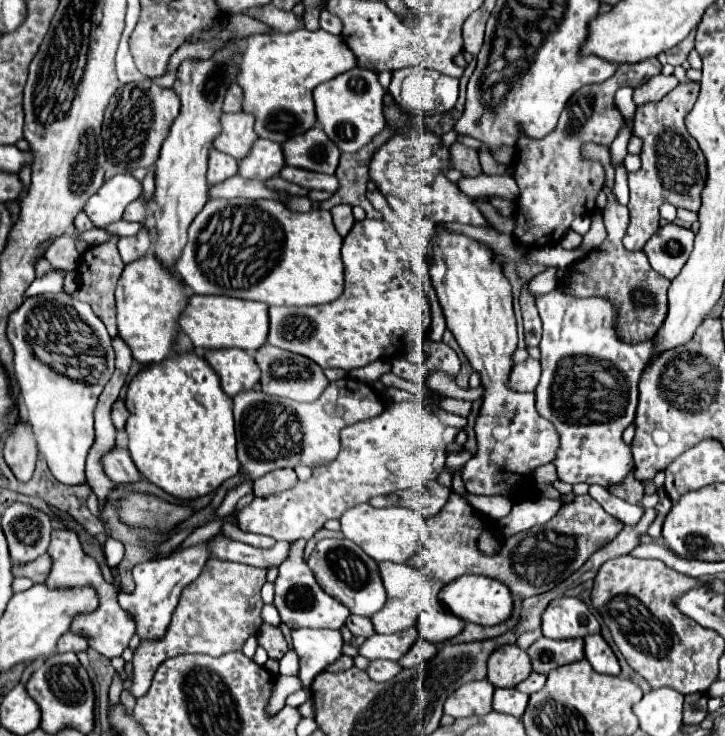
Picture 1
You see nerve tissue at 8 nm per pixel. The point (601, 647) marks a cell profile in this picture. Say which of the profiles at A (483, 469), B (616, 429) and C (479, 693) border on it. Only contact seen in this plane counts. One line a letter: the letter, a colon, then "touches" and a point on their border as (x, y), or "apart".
A: apart
B: apart
C: apart

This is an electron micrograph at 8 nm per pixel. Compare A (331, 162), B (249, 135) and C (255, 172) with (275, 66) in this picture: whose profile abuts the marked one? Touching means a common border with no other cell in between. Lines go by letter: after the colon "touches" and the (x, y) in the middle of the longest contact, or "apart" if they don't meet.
A: touches (299, 134)
B: touches (254, 121)
C: touches (269, 139)

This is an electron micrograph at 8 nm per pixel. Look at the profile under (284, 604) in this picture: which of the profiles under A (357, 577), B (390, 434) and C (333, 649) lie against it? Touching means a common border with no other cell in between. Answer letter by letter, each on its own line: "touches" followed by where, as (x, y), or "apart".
A: touches (324, 590)
B: touches (298, 539)
C: touches (316, 627)

